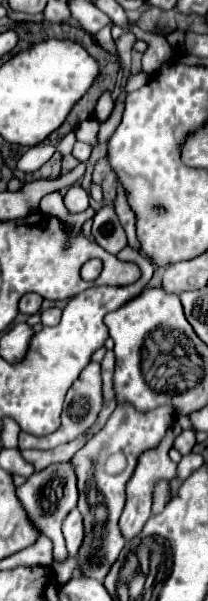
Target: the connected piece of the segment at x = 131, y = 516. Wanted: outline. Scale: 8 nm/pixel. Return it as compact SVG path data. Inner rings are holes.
M176 422L174 428L166 434L166 438L162 440L162 444L160 444L158 448L154 448L154 450L150 450L150 452L144 452L144 454L140 456L138 466L136 466L136 472L134 472L130 484L128 484L126 508L124 508L122 516L120 516L120 532L122 532L124 540L132 540L134 536L138 536L138 532L142 532L146 520L152 516L152 512L150 512L150 504L152 504L152 502L150 502L150 500L152 500L152 488L154 488L154 484L156 484L158 480L164 480L164 478L170 480L172 476L176 476L176 464L168 458L168 450L172 448L172 442L174 442L174 438L176 438L178 434L180 434L180 426L178 426L178 422Z

